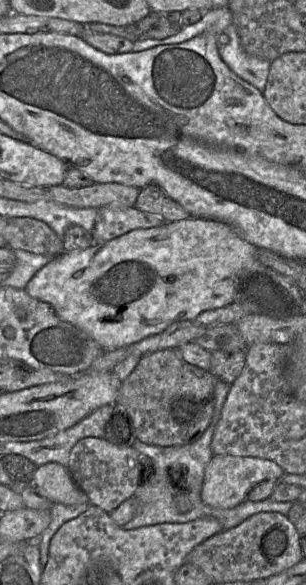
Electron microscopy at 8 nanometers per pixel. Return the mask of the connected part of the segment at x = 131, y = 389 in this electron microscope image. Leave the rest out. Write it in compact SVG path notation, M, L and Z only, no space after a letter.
M176 349L142 355L135 369L122 381L117 404L129 414L137 440L149 445L177 446L198 440L215 422L216 377L186 362Z

